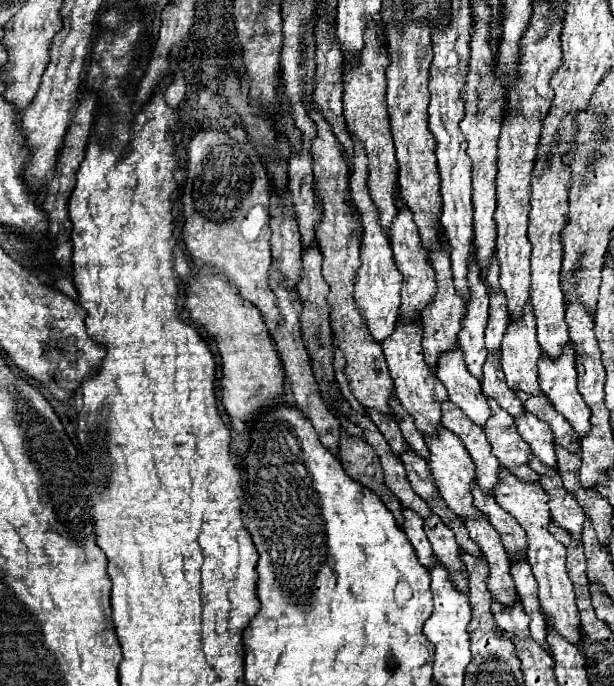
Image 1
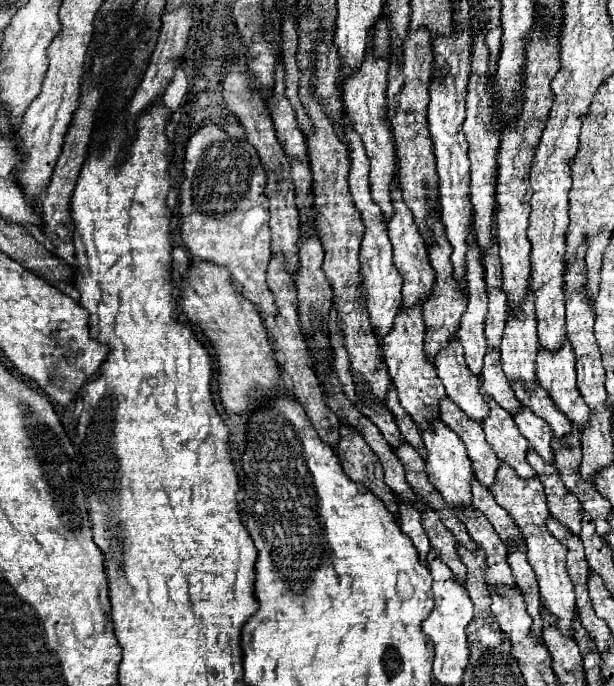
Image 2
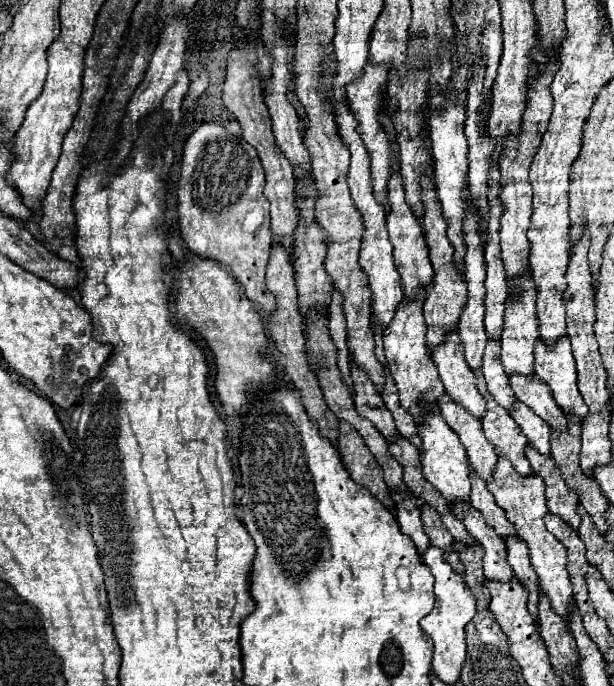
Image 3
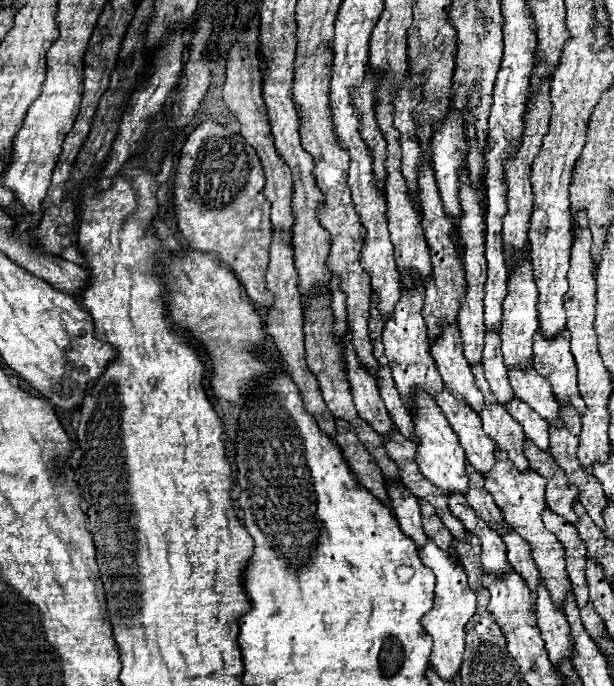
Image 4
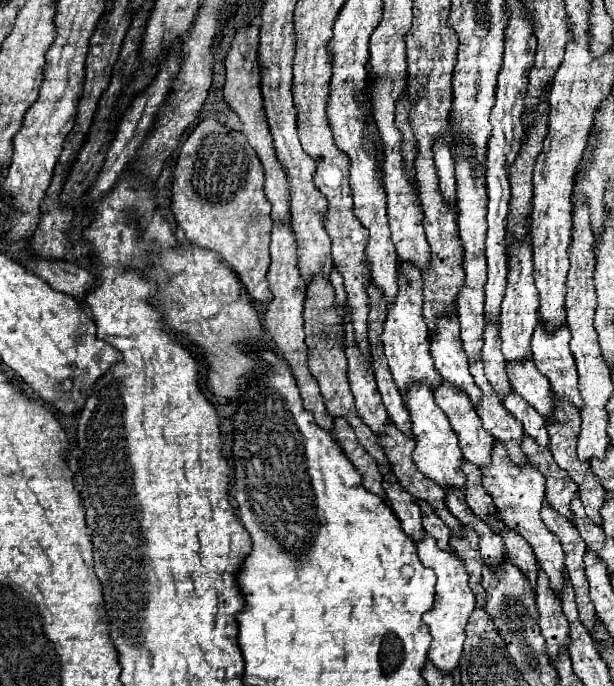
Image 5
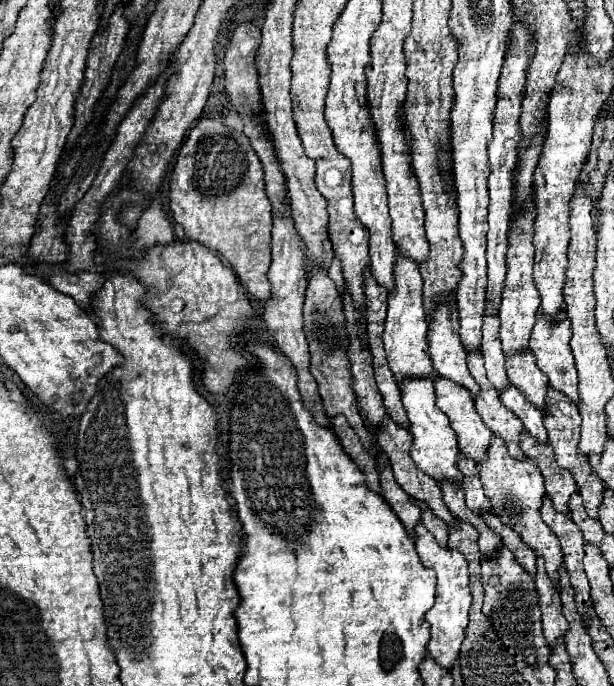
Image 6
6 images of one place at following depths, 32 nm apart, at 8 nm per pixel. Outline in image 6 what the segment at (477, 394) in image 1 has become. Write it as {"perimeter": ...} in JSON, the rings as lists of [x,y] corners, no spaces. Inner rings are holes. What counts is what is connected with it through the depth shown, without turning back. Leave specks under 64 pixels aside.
{"perimeter":[[[456,306],[448,308],[448,312],[436,314],[436,320],[432,320],[432,328],[428,328],[428,344],[430,344],[430,358],[434,364],[434,370],[440,376],[466,388],[476,400],[480,394],[480,388],[466,366],[466,352],[458,336]]]}

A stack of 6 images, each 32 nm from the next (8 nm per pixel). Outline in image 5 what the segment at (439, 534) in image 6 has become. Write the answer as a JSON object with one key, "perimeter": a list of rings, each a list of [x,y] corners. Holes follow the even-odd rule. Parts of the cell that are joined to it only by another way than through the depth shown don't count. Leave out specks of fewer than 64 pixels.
{"perimeter":[[[418,502],[422,508],[422,528],[426,534],[430,534],[440,548],[450,548],[450,530],[448,526],[434,514],[432,506],[428,502]]]}

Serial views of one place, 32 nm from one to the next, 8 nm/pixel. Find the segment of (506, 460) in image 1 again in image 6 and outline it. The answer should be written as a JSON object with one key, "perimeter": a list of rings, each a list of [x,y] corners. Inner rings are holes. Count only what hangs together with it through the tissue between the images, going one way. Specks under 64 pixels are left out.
{"perimeter":[[[482,354],[468,356],[468,368],[474,380],[480,386],[480,396],[476,398],[476,412],[482,416],[486,428],[492,430],[492,434],[500,436],[506,442],[506,448],[514,460],[524,460],[524,452],[520,450],[520,432],[524,430],[520,420],[508,412],[508,408],[502,406],[498,392],[492,388],[492,384],[486,378],[484,372],[484,360]]]}

